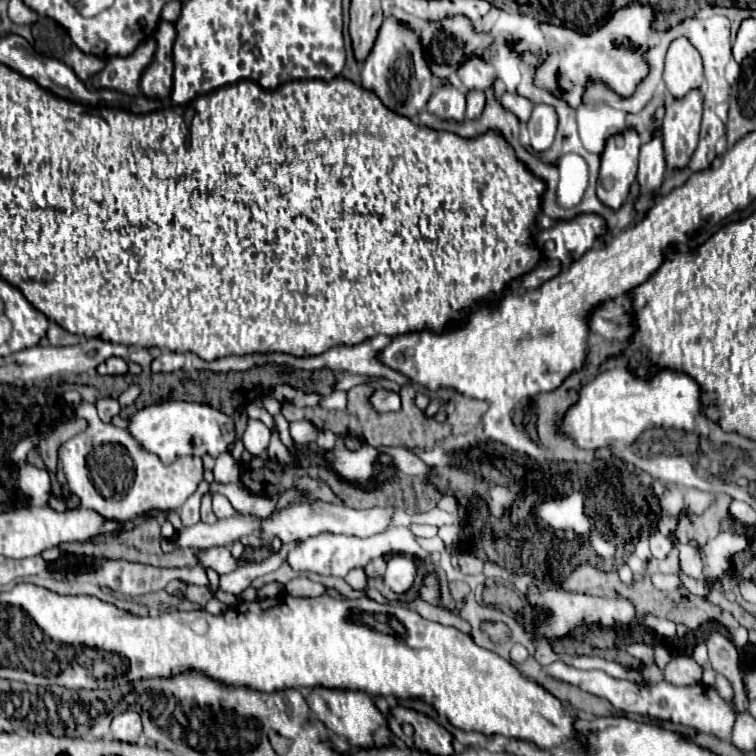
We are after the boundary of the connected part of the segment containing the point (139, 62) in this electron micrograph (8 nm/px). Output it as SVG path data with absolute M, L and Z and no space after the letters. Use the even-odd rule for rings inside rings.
M146 39L144 43L140 43L140 47L120 59L108 59L106 61L106 67L104 71L100 73L100 85L104 89L114 89L114 91L120 91L120 93L126 93L126 95L140 95L140 77L144 73L144 69L148 67L148 63L152 61L152 55L156 51L156 41L154 39Z

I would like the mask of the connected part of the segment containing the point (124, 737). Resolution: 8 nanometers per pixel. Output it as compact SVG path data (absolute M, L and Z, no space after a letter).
M126 711L118 717L114 717L112 721L112 735L116 741L124 741L124 743L138 743L140 735L142 735L142 723L140 723L140 715L136 715L136 711Z

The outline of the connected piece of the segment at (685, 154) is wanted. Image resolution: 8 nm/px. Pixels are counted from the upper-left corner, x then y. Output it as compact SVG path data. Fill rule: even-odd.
M690 91L684 99L666 105L662 121L662 145L668 171L684 169L696 151L702 119L702 93Z

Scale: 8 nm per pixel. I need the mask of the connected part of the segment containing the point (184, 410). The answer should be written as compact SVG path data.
M166 401L162 405L152 405L136 411L126 425L126 431L142 445L144 451L160 457L164 465L170 465L176 457L182 455L210 455L218 457L228 451L228 447L236 441L234 419L224 415L210 405L186 403L186 401Z

